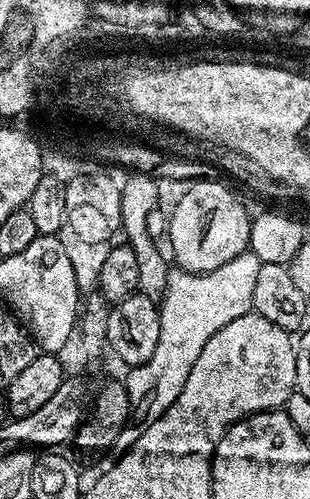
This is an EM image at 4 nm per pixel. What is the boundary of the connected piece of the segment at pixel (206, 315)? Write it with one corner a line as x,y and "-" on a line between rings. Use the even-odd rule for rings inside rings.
253,252
242,253
238,258
226,262
226,266
218,266
218,270
209,272
186,272
172,270
168,273
168,286
164,291
160,309
160,337
154,354
144,364
135,365
126,379
128,397
133,407
128,425
118,434
116,448
127,450
132,443
144,433
151,421
156,420
174,402
174,398
182,390
194,362
198,362
198,354
202,354
202,346
226,322
234,322
234,318
242,318
252,312
252,291
254,278
258,278
261,262

